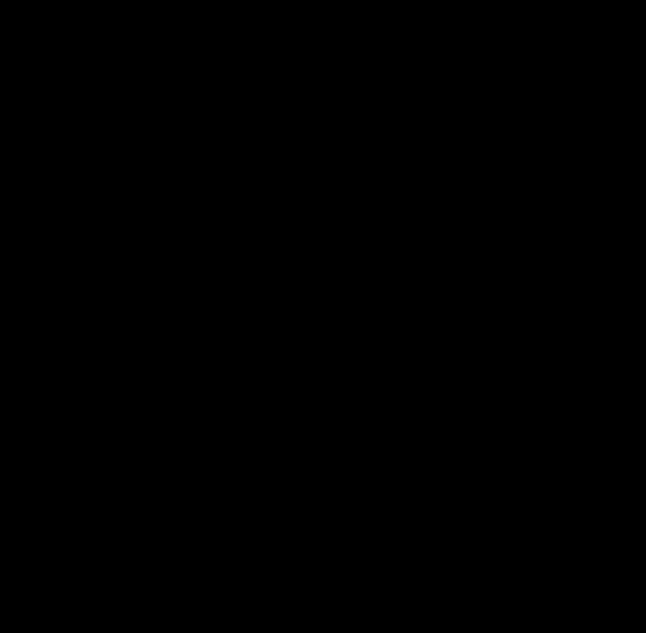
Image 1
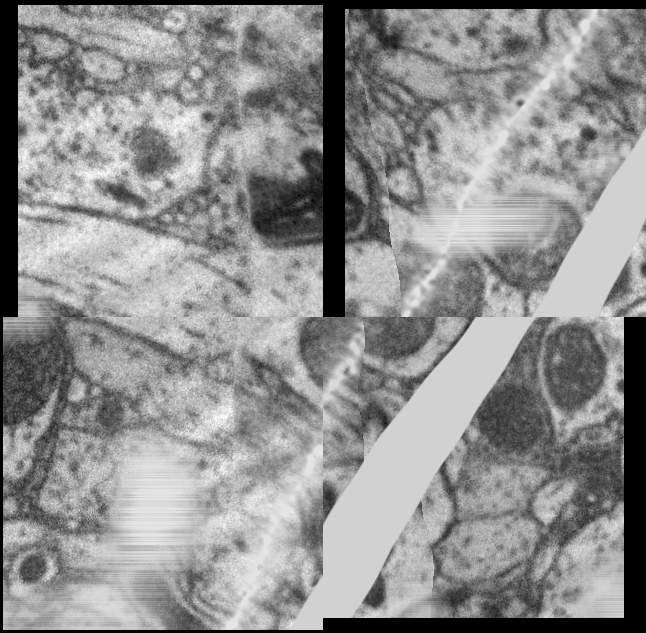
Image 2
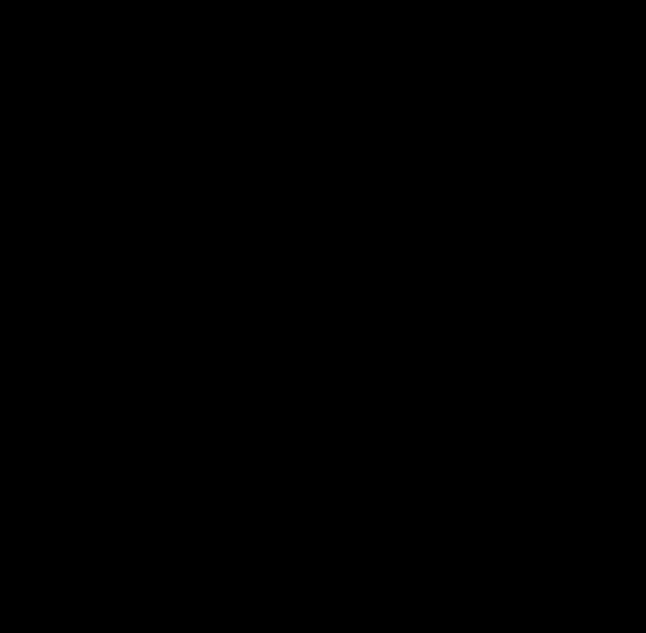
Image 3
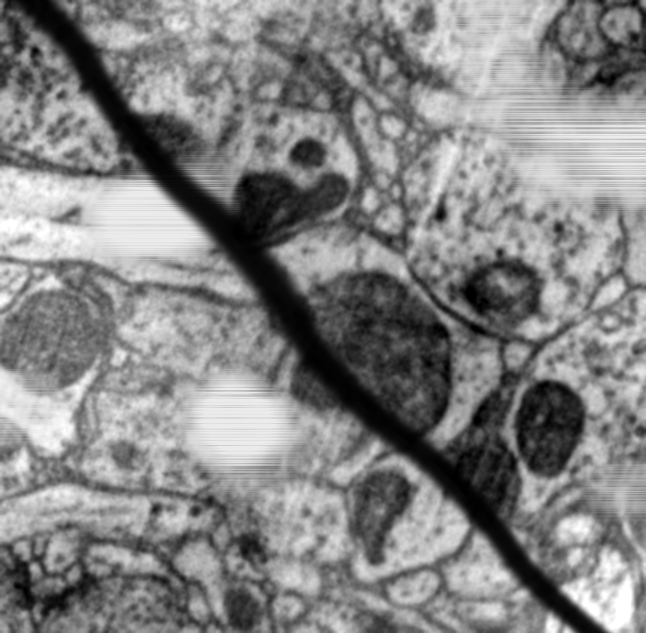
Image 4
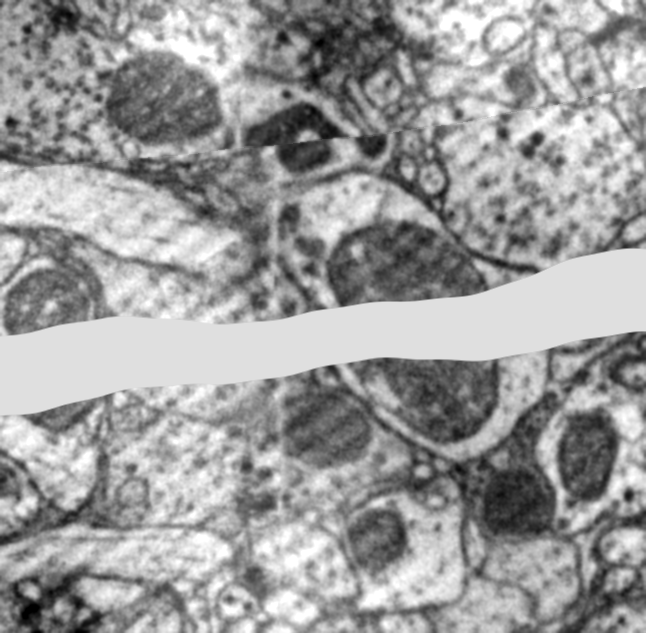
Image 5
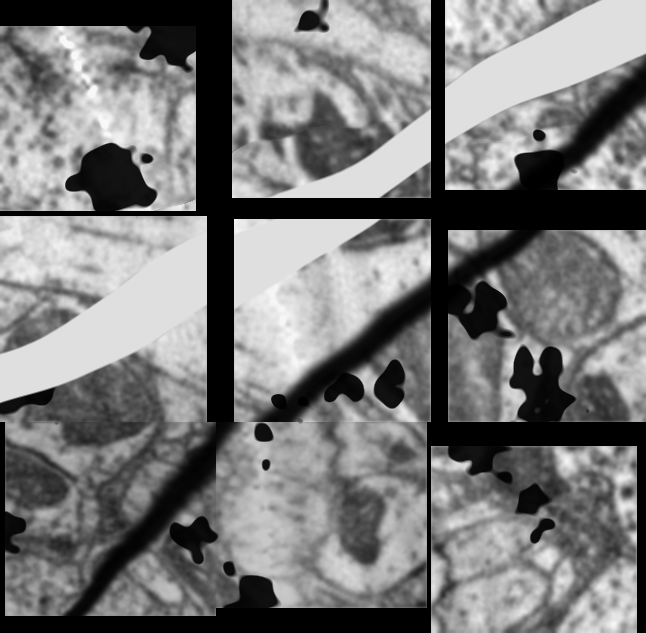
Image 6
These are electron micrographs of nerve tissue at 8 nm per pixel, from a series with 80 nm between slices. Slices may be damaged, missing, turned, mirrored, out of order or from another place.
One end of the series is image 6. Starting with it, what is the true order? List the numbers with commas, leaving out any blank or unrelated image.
6, 2, 4, 5

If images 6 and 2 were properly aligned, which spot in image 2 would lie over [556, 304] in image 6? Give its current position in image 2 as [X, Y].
[536, 257]

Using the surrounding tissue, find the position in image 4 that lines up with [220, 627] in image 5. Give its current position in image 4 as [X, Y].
[219, 598]

